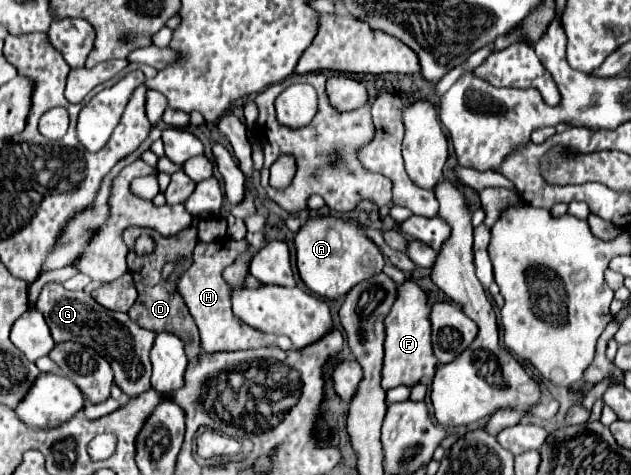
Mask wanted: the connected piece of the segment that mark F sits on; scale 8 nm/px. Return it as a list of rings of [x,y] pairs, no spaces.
[[[407,280],[399,286],[399,300],[395,300],[389,316],[385,318],[385,362],[381,372],[383,390],[397,386],[413,388],[421,382],[425,372],[433,372],[435,356],[431,346],[431,324],[429,324],[429,306],[425,292],[413,282]]]

